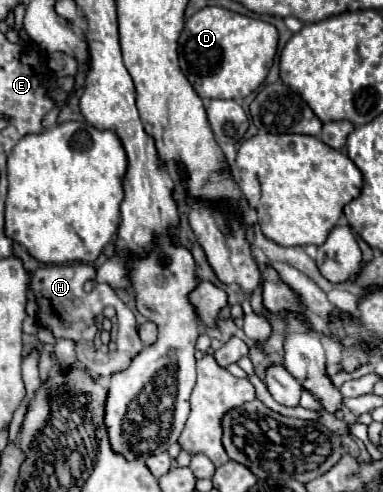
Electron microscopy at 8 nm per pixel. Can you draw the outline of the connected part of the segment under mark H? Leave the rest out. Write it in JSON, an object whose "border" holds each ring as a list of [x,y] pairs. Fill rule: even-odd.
{"border":[[[75,262],[75,264],[51,264],[51,266],[39,266],[33,276],[29,288],[35,294],[37,300],[37,324],[45,330],[49,330],[55,338],[67,338],[75,342],[77,358],[85,364],[89,372],[97,372],[103,380],[107,380],[111,374],[125,370],[131,360],[143,350],[143,342],[139,340],[137,328],[135,328],[135,316],[133,312],[121,302],[121,298],[115,294],[115,290],[107,284],[95,282],[91,292],[85,292],[85,282],[95,282],[95,268],[91,264]],[[113,306],[117,312],[117,338],[113,346],[103,346],[99,340],[99,328],[97,318],[101,312]]]}

